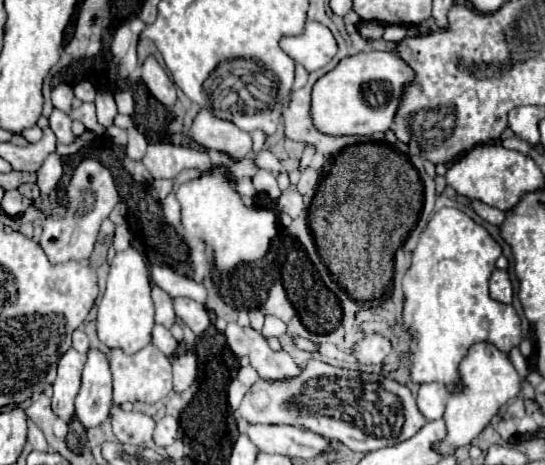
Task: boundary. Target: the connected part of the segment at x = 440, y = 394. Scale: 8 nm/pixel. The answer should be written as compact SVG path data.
M439 382L421 384L417 394L417 406L421 414L427 420L437 420L445 414L445 402L447 402L447 386Z

